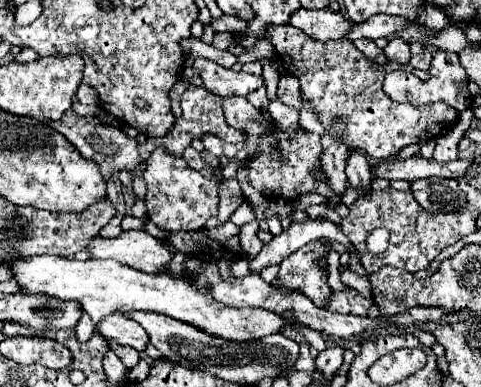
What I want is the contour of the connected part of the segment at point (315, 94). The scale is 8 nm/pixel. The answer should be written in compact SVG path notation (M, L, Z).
M267 25L263 39L273 43L277 55L281 57L283 69L299 79L301 97L311 103L313 111L317 111L317 117L325 131L329 131L331 123L335 123L337 119L345 123L343 143L351 151L363 151L377 161L393 159L407 145L435 139L459 117L459 113L455 109L449 109L449 105L445 103L407 105L389 99L383 91L383 79L391 71L409 71L421 81L429 79L429 71L399 63L379 65L375 61L369 61L351 41L313 41L291 25Z

